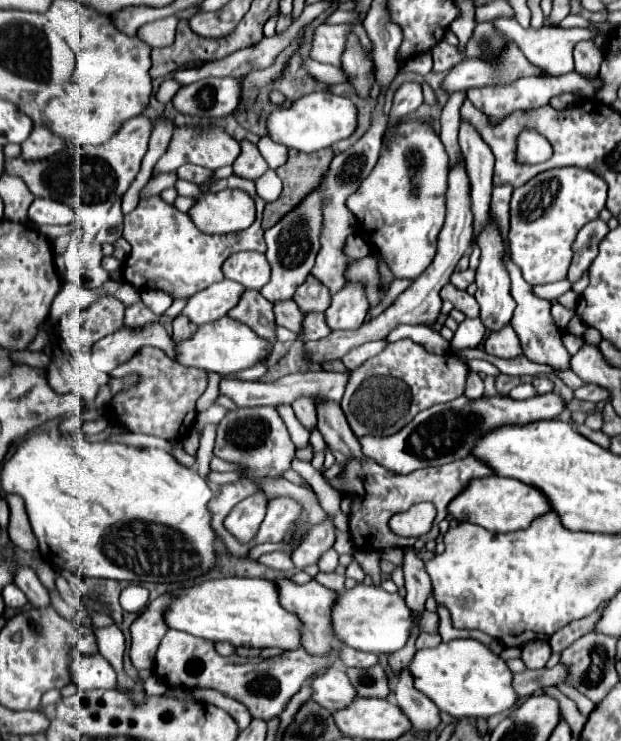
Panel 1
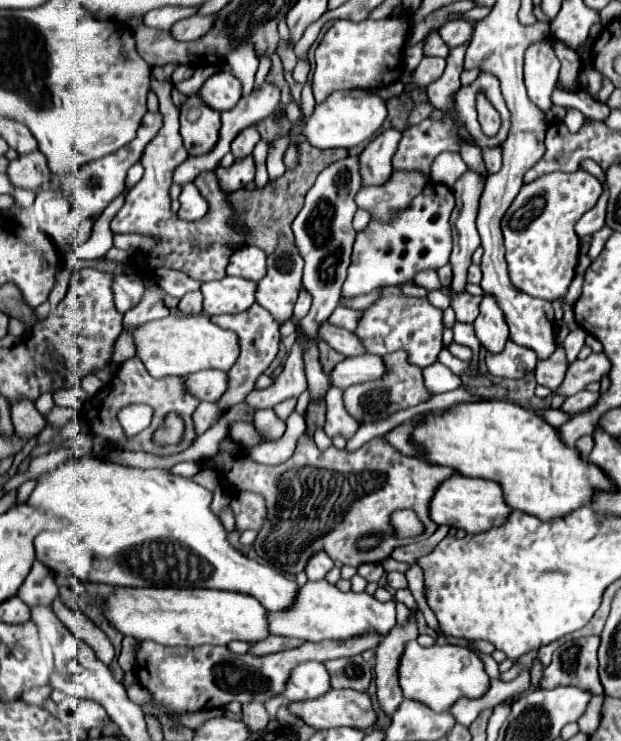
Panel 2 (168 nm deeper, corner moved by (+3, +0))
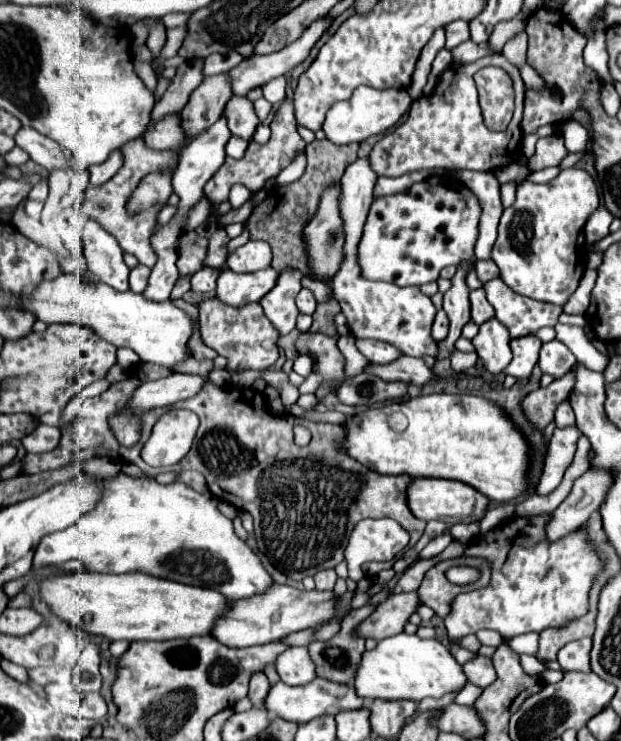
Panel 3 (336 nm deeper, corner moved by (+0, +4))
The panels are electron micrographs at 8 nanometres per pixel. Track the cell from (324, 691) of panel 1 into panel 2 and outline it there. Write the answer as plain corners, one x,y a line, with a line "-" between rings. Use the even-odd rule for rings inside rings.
300,662
300,666
294,666
286,688
284,696
290,702
296,700
310,700
318,698
324,692
330,690
330,674
320,662

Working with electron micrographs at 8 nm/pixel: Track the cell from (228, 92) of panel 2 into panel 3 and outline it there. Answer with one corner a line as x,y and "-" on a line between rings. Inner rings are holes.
321,18
319,22
313,22
303,32
303,38
295,40
291,46
285,46
283,50
267,56
255,56
255,58
243,60
239,66
231,68
229,80
231,80
233,94
245,96
251,88
265,86
269,80
283,76
287,70
293,70
309,56
309,50
321,38
321,34
331,26
331,22
333,22
331,18

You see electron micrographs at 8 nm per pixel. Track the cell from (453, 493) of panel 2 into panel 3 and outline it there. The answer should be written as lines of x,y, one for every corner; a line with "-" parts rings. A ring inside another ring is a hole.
415,478
411,482
411,488
407,488
407,498
411,512
421,518
421,520
441,520
449,526
453,524
473,524
483,520
487,508
489,508
489,498
481,494
479,490
471,488
469,484
463,484
459,480
445,480
445,478

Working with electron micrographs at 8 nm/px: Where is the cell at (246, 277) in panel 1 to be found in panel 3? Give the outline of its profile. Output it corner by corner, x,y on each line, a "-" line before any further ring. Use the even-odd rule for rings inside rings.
249,240
227,258
227,268
235,272
257,272
271,266
271,248
263,240

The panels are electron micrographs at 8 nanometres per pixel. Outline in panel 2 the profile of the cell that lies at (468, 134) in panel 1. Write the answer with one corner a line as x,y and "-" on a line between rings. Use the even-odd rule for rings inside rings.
468,170
464,176
460,176
456,180
456,184
452,186
454,196
456,196
456,208
454,208
452,218
450,218
452,234
454,234
454,248
452,248
452,254
450,254
450,264
452,264
452,272
454,272
452,284
450,284
450,296
452,294
462,294
466,290
468,266
472,264
470,256
480,246
480,236
478,236
478,230
476,230
476,216
478,216
478,202
480,202
482,188
484,188
484,180
472,170

